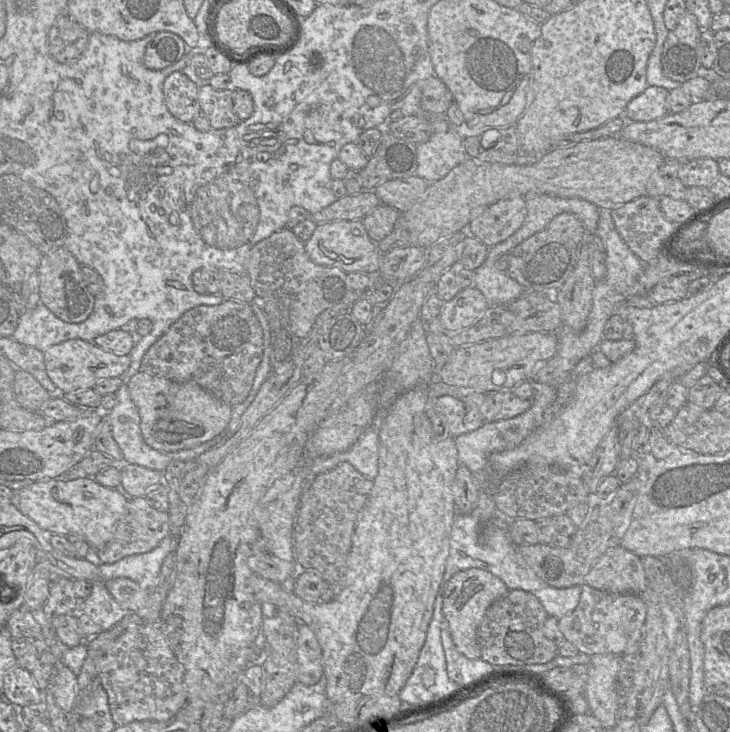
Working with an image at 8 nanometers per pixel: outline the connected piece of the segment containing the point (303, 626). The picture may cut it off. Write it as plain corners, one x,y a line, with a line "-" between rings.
299,623
297,638
297,681
311,686
324,675
323,653
318,638
306,623

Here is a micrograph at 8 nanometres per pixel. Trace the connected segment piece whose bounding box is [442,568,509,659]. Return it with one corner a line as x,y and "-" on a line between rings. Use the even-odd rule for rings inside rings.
478,568
460,571
448,581
443,595
442,612
453,642
461,654
469,659
481,658
478,644
479,625
492,603
505,596
508,591
508,587
499,577

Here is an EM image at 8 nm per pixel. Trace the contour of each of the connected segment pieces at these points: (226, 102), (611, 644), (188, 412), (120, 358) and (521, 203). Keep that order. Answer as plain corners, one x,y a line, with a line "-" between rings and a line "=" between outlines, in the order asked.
208,83
199,88
201,113
206,115
213,129
231,128
241,122
234,112
234,90
233,88
216,90
=
587,584
582,585
580,602
574,611
558,620
558,627
565,640
576,646
579,652
588,654
614,654
623,656
635,652
644,636
644,624
647,608
641,594
614,594
595,589
=
139,371
127,385
140,414
144,441
153,449
173,452
194,448
218,436
231,420
233,406
194,382
175,382
=
71,339
47,349
44,364
48,377
63,393
92,389
99,381
121,377
131,364
130,355
119,355
106,351
92,341
=
522,196
499,200
473,218
466,232
492,247
512,236
527,217
526,200

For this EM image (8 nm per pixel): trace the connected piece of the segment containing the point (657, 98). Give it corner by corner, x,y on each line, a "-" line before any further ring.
648,86
626,106
624,118
627,122
651,121
668,114
669,90

